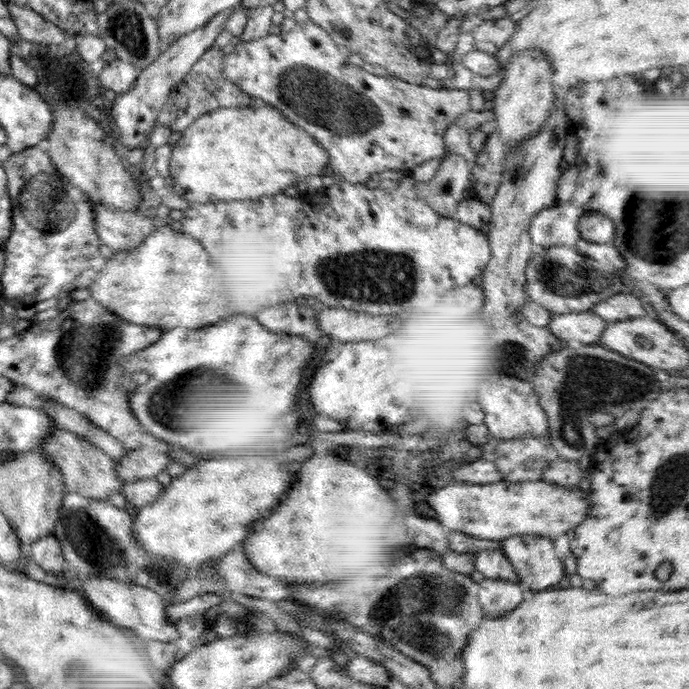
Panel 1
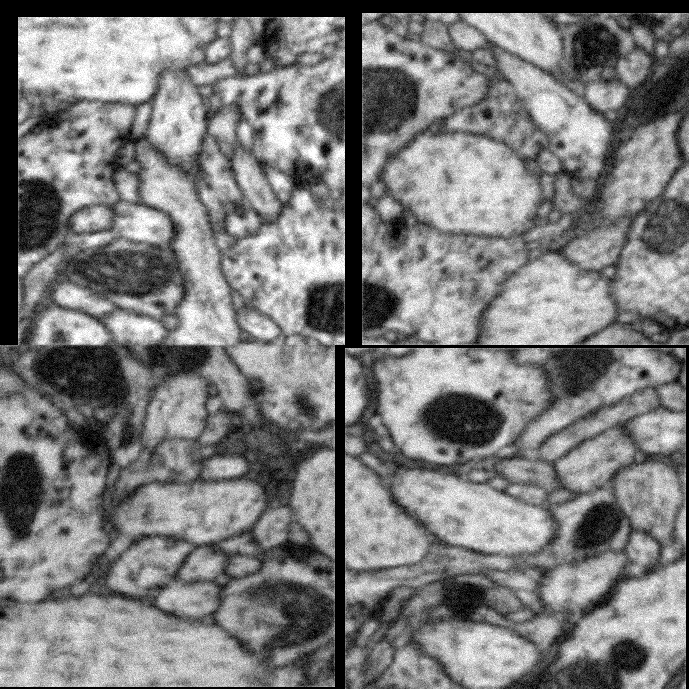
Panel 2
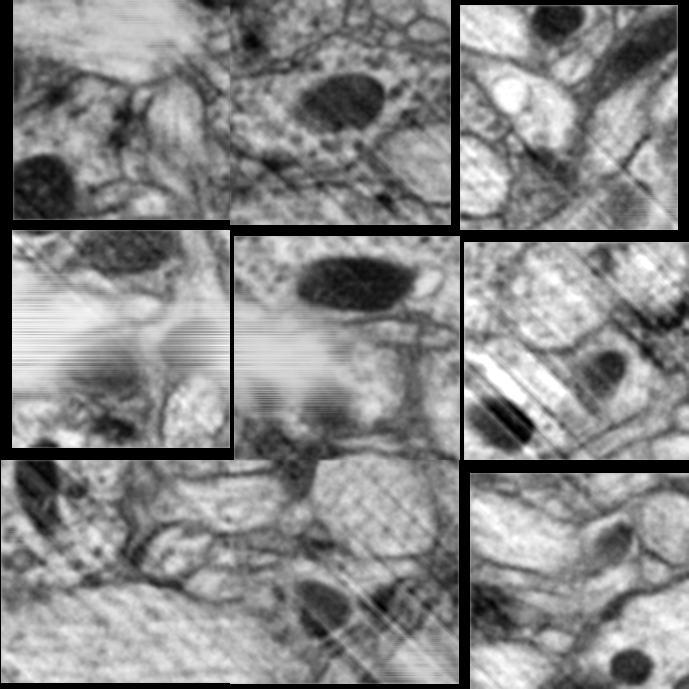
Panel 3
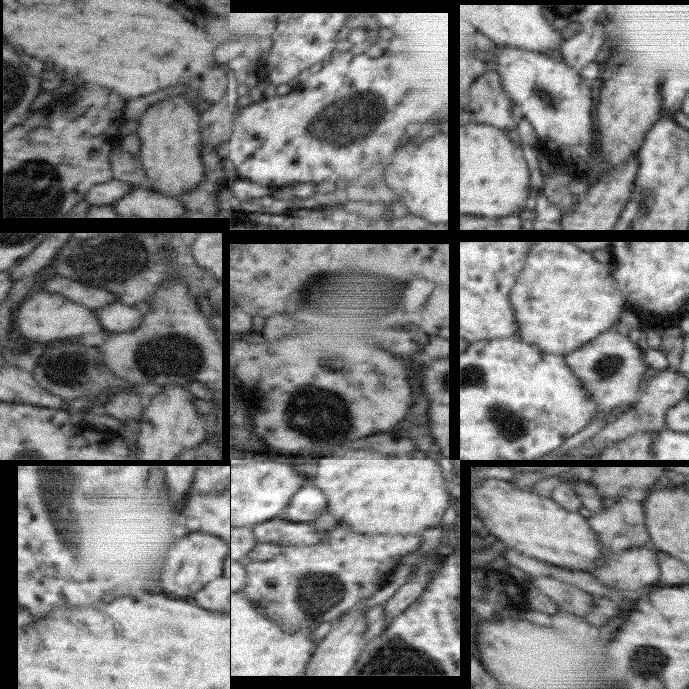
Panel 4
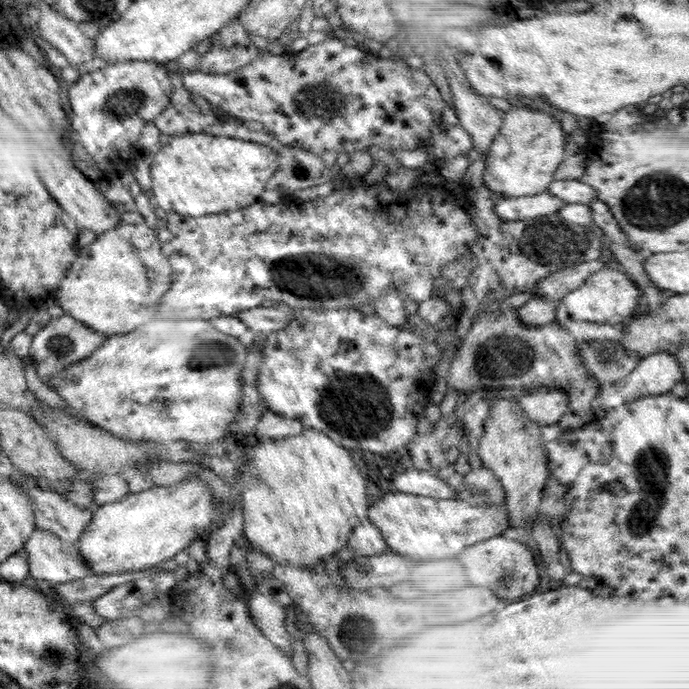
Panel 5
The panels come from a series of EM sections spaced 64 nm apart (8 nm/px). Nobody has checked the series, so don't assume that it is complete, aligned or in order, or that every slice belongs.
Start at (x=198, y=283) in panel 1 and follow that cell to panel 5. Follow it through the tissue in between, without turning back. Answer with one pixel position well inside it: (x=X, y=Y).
(x=114, y=285)

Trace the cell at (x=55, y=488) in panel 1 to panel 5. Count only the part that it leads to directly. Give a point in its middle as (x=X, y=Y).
(x=2, y=518)

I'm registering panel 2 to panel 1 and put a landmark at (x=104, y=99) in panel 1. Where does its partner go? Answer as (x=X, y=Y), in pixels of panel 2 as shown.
(x=612, y=122)

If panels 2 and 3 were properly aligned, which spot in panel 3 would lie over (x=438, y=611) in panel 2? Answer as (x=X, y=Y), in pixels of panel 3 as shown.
(x=438, y=606)

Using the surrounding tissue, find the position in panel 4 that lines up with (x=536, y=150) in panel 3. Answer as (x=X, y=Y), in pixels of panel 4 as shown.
(x=547, y=141)

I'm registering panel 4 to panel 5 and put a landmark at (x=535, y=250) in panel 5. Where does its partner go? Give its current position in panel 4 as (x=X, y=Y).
(x=134, y=264)

